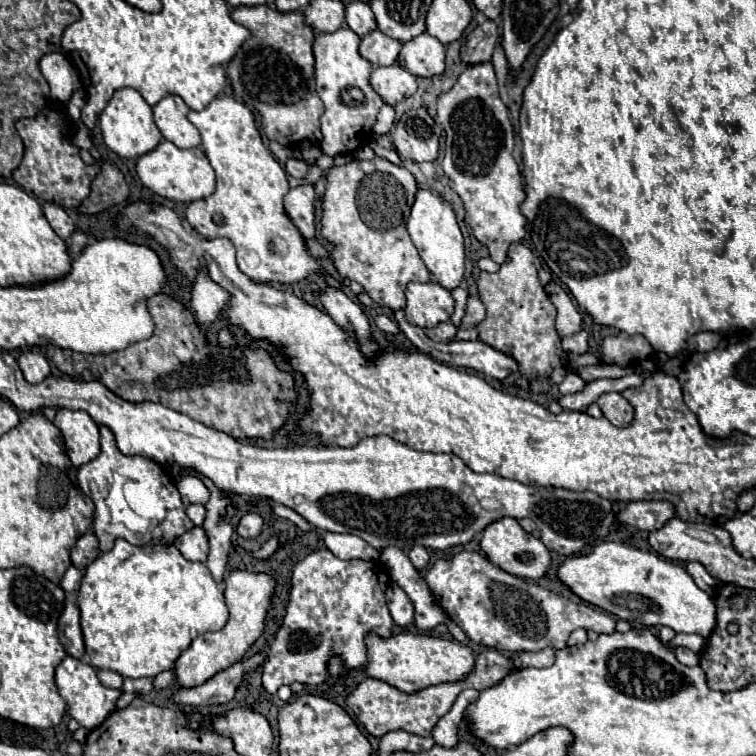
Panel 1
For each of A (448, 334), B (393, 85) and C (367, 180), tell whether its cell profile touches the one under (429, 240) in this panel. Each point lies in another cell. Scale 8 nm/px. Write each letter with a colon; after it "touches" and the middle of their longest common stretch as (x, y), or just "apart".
A: apart
B: apart
C: touches (412, 240)

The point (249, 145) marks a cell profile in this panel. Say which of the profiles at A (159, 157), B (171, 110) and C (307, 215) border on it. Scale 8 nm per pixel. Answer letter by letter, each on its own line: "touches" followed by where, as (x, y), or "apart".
A: touches (214, 173)
B: touches (194, 127)
C: touches (290, 218)

